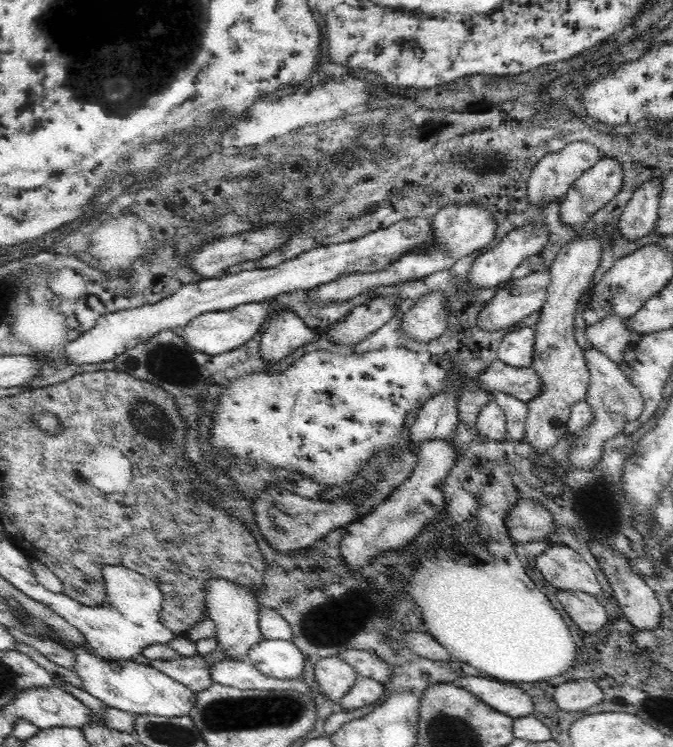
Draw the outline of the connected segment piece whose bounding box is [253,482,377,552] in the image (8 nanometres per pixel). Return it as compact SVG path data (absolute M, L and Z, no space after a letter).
M368 482L370 487L359 490L345 490L340 495L326 502L316 502L304 496L298 496L289 490L266 486L256 492L254 496L253 511L255 520L264 534L266 542L278 552L294 552L296 548L306 548L321 540L324 535L349 526L358 517L359 502L371 497L377 482Z

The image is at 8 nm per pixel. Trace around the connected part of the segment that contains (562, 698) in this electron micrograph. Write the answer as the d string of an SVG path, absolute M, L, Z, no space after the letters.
M572 680L556 688L554 700L560 710L576 712L586 710L604 700L604 692L592 680Z

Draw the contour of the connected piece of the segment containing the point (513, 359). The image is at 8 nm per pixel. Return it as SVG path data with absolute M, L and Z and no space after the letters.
M517 327L504 334L495 356L510 367L530 367L533 346L534 327Z

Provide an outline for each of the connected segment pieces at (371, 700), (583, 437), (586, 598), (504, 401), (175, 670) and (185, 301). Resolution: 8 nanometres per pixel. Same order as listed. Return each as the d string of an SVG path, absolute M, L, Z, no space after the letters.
M359 676L352 688L341 698L339 704L343 710L375 706L376 700L382 696L385 684L377 680Z
M592 347L586 349L584 354L588 373L590 373L590 383L584 402L590 406L593 420L590 424L584 424L584 428L576 433L576 438L571 440L567 454L560 462L555 463L548 460L547 463L537 465L533 469L534 475L545 485L559 483L570 469L594 470L604 456L606 441L622 432L622 426L626 423L637 420L645 406L639 390L630 383L616 363L612 363L608 357Z
M555 587L554 592L582 632L594 634L608 620L606 609L595 596L581 590L562 590Z
M504 392L494 393L493 399L506 418L507 438L513 441L524 440L527 404Z
M218 648L208 653L205 659L200 659L200 657L180 657L178 660L151 660L149 666L185 684L190 690L199 693L213 683L209 676L210 664L226 658L227 653L225 650Z
M416 217L401 220L386 228L370 232L356 240L333 244L327 247L318 247L302 253L292 260L285 260L282 264L270 268L254 268L242 270L237 273L225 272L217 277L202 279L198 284L186 284L176 294L156 302L105 314L96 321L96 324L82 333L74 342L66 345L67 358L74 364L105 364L114 356L134 346L138 346L147 338L160 331L172 329L179 331L191 322L196 316L214 311L230 310L250 302L262 302L276 297L282 292L292 290L312 290L320 284L332 282L342 274L348 272L368 272L380 270L388 264L398 260L404 252L414 248L426 248L432 238L430 219Z

